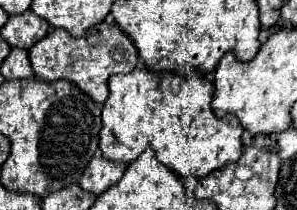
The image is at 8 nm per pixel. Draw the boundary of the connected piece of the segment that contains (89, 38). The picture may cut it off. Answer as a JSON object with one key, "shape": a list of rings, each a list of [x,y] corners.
{"shape":[[[101,22],[95,28],[89,28],[81,38],[73,38],[71,34],[63,32],[63,28],[55,28],[51,34],[39,40],[35,48],[31,48],[29,60],[37,78],[45,82],[69,80],[81,92],[87,92],[91,100],[105,102],[109,96],[109,76],[131,72],[137,66],[137,50],[115,22]]]}

